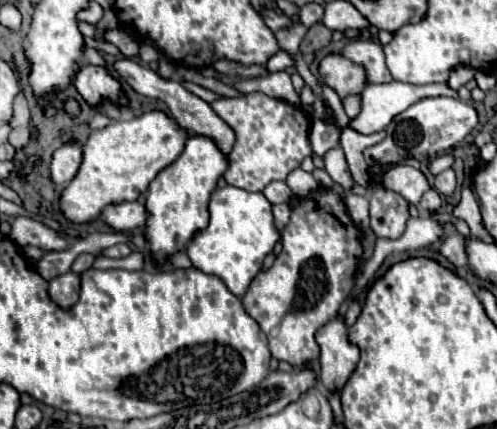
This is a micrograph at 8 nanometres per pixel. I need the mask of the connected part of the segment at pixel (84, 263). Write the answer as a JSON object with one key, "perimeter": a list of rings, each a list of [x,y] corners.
{"perimeter":[[[82,253],[82,255],[74,261],[72,271],[74,271],[74,273],[82,273],[84,269],[90,269],[92,263],[94,263],[94,259],[96,259],[96,255],[92,255],[92,253]]]}

